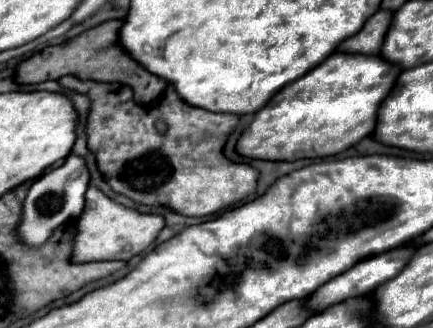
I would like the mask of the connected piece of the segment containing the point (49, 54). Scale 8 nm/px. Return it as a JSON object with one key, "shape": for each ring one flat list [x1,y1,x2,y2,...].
{"shape":[[105,21,63,45,53,45,53,47,47,47,35,53,33,57,25,59,17,67,17,81,19,83,39,83,47,79,61,79,63,75,77,75,77,77,87,77,87,79,97,79,97,81,107,81,107,83,129,83,129,87,133,87,135,91,137,103,141,105,151,103,165,91,169,83,163,77,149,73,141,63,131,59,131,55,119,43,121,25,123,21]]}

